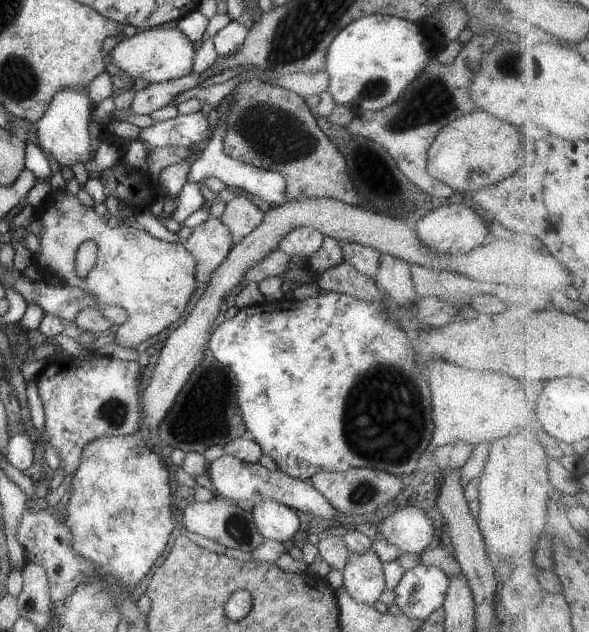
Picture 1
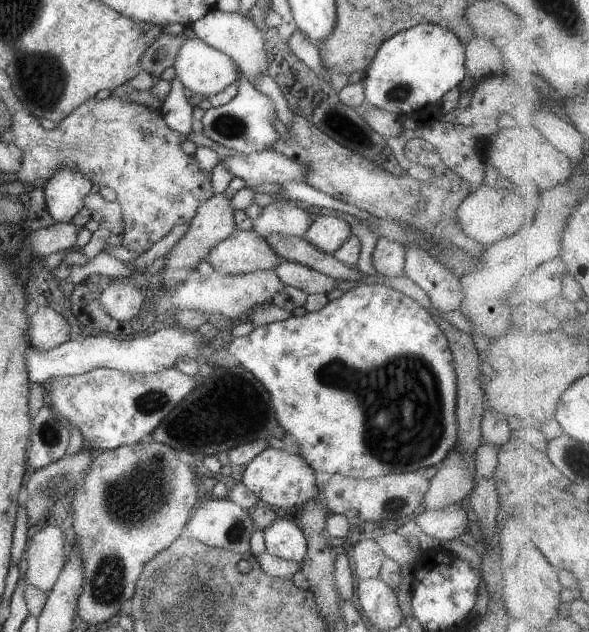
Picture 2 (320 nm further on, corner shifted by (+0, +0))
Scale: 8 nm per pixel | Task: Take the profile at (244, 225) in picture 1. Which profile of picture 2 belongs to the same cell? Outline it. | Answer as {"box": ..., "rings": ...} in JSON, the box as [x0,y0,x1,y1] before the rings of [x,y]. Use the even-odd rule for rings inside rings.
{"box":[251,199,315,238],"rings":[[[291,199],[273,201],[252,220],[251,230],[263,238],[269,233],[301,237],[315,217]]]}

